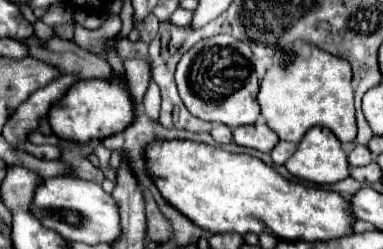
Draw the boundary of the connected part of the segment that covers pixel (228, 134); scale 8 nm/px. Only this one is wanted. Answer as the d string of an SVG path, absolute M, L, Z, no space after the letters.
M214 125L210 135L216 139L216 143L220 145L226 145L226 143L232 143L232 129L226 127L226 125Z

